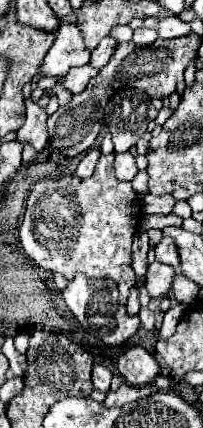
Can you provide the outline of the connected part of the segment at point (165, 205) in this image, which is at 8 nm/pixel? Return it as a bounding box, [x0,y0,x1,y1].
[143,196,175,214]

